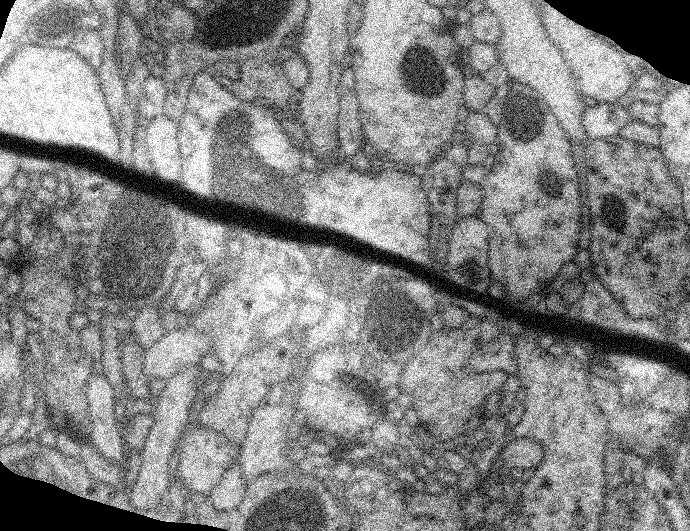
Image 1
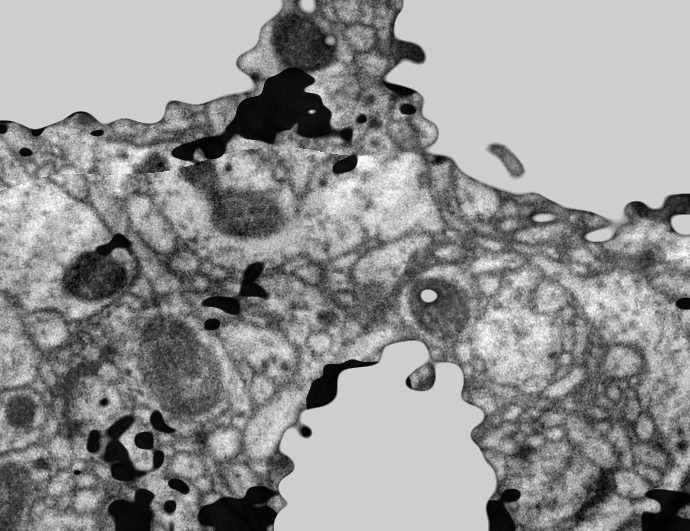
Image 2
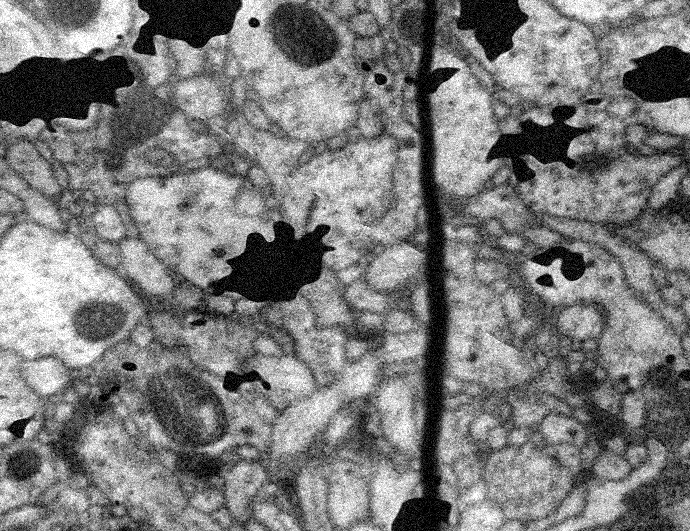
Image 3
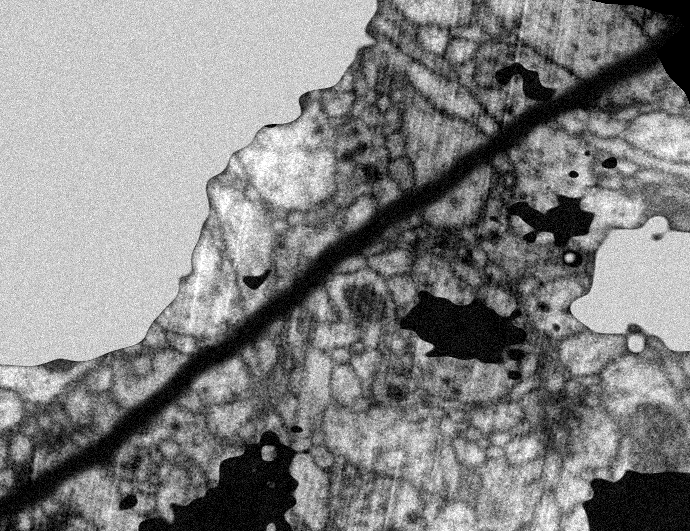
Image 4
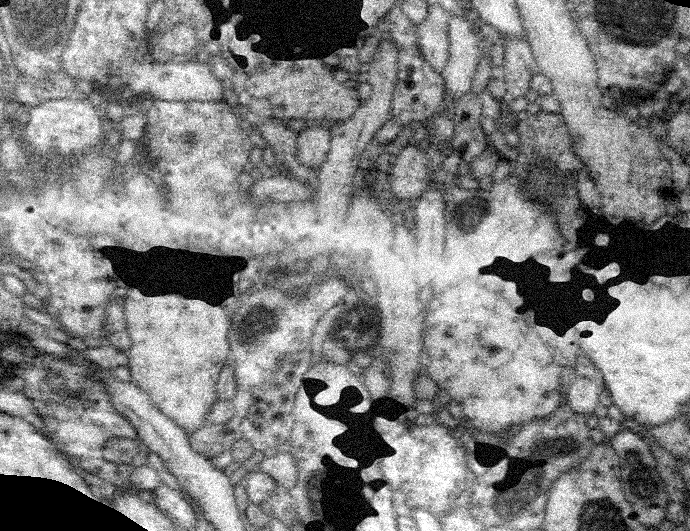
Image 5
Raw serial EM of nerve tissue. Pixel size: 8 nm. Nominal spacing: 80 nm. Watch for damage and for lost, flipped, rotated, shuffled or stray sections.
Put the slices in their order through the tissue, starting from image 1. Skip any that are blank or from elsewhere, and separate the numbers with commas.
1, 2, 3, 4, 5

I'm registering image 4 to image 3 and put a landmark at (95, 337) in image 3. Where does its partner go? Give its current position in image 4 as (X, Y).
(49, 368)

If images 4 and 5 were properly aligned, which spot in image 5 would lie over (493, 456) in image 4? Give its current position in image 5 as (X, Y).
(201, 48)

